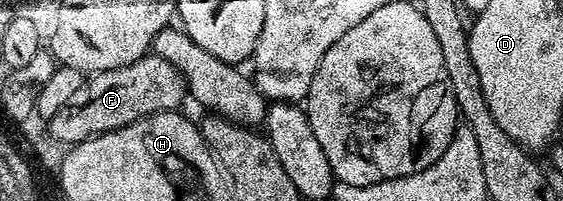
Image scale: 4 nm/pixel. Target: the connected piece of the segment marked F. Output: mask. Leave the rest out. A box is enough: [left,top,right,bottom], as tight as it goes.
[48,55,187,147]

